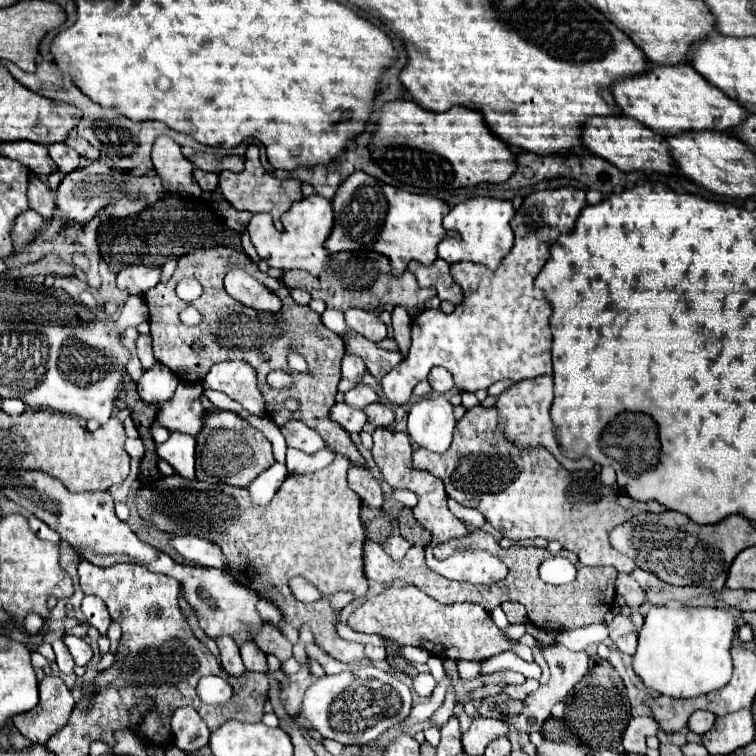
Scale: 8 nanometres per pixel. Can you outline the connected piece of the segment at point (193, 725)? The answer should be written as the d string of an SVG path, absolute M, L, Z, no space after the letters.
M180 707L176 709L172 717L172 731L176 739L176 747L194 753L196 749L208 745L208 729L204 721L198 717L198 713L192 707Z

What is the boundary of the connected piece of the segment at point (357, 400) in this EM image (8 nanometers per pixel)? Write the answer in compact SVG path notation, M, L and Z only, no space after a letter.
M356 385L354 389L350 389L346 395L344 395L344 403L354 407L354 409L364 409L366 405L370 403L376 403L378 401L378 395L368 387L368 385Z

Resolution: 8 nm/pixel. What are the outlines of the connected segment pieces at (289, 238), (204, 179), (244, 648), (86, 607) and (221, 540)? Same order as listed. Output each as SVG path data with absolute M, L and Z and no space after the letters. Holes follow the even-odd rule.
M310 195L298 203L294 203L284 217L280 217L284 229L278 231L274 227L274 221L268 213L254 215L248 223L248 235L252 245L256 247L260 259L268 261L270 267L278 267L282 271L288 269L304 269L312 275L322 273L328 267L328 257L330 253L324 249L324 241L328 239L332 225L334 225L334 215L332 215L332 203L320 195Z
M194 169L194 179L202 187L202 191L214 191L218 187L218 175L216 173L206 173L200 169Z
M244 641L240 645L240 653L246 669L254 672L268 672L266 654L254 645L254 641Z
M86 595L82 599L82 613L86 615L88 623L92 623L102 636L107 635L108 625L110 625L110 615L108 615L108 609L104 605L104 601L96 595Z
M336 455L336 459L316 471L306 475L288 475L278 493L274 495L272 503L264 509L258 509L250 503L248 491L234 485L224 483L202 483L198 479L184 479L180 475L162 477L154 483L154 491L150 485L142 485L136 493L136 509L138 515L154 525L156 531L176 537L176 535L196 535L202 539L208 539L216 543L228 561L228 573L234 577L236 583L252 589L252 591L272 591L274 593L274 605L280 609L282 619L290 623L292 627L310 627L314 633L314 643L324 649L328 655L342 663L362 661L364 647L358 643L350 643L338 637L336 633L336 615L328 603L328 595L338 591L352 591L356 599L362 599L368 591L368 579L364 575L362 567L362 547L364 547L364 525L360 519L360 499L358 495L348 487L346 473L348 473L350 461L342 455ZM302 575L310 579L316 589L324 595L314 603L300 603L294 599L294 595L288 589L288 579Z

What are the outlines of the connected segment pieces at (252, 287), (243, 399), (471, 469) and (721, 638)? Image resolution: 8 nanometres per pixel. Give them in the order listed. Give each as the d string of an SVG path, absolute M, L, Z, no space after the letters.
M238 267L230 269L226 273L224 285L226 285L226 291L246 307L270 311L270 313L280 311L280 299L270 289L260 285L254 277L250 277L244 269L238 269Z
M244 361L216 363L204 377L202 385L226 393L258 417L264 413L264 399L256 387L256 371Z
M462 405L454 407L454 417L460 419L456 423L456 433L450 449L442 455L432 453L424 447L414 451L414 467L430 471L438 479L444 481L448 497L454 501L466 505L466 507L476 507L482 511L486 521L502 533L502 537L508 539L526 539L526 537L544 537L548 541L556 539L564 549L576 553L580 557L580 563L584 565L612 565L620 573L630 573L636 563L622 553L618 553L610 543L608 543L608 533L616 527L628 521L632 515L644 513L644 511L664 511L662 505L658 503L640 503L634 501L632 497L614 491L612 487L602 485L600 475L596 471L566 471L548 451L526 451L522 447L512 445L510 441L502 439L502 433L498 431L498 413L494 407L486 409L482 405L472 407L466 415L466 409Z
M650 607L638 633L638 647L632 657L632 667L642 683L660 695L690 699L716 691L728 685L732 677L730 645L734 633L734 617L724 609Z

